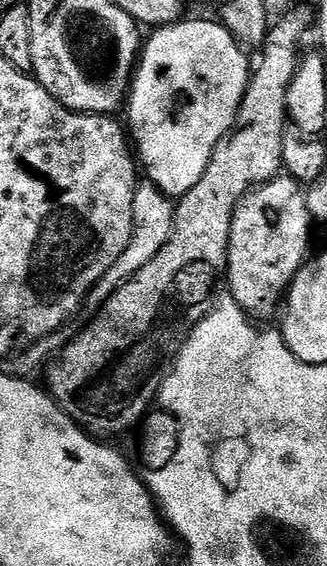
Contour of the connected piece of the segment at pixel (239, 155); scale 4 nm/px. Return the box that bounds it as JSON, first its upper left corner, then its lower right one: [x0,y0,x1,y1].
[46,17,302,401]

